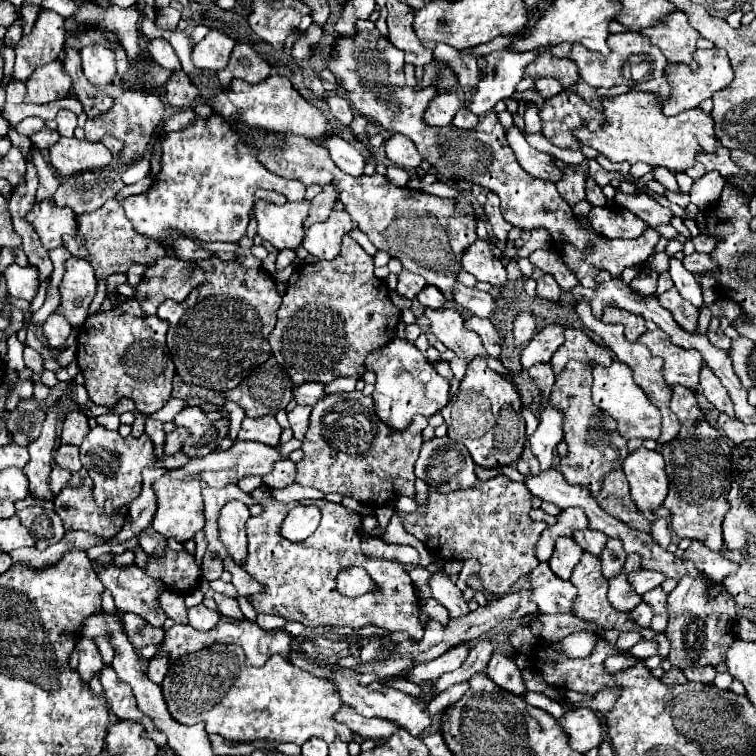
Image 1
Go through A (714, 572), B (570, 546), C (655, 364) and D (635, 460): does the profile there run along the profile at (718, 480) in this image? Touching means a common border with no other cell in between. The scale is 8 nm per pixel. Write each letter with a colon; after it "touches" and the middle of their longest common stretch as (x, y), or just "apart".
A: touches (705, 545)
B: apart
C: touches (677, 418)
D: touches (666, 475)

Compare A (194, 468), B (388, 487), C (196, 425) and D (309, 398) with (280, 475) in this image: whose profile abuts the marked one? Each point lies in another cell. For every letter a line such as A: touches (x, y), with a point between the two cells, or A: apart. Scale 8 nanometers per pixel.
A: touches (272, 468)
B: touches (296, 472)
C: apart
D: apart

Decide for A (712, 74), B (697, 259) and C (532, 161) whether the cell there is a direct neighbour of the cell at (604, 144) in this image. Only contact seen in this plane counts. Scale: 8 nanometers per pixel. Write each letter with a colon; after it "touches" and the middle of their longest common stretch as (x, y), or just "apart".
A: touches (676, 114)
B: apart
C: apart

